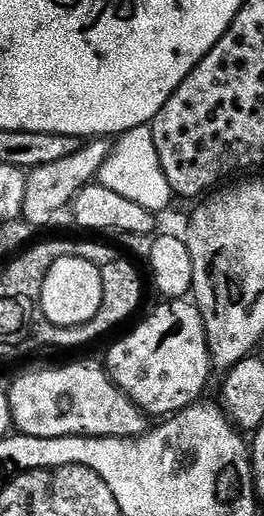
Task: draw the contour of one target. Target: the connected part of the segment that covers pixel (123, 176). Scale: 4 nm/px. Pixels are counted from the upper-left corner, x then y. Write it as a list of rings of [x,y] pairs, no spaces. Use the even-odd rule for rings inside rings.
[[[137,126],[136,129],[126,131],[118,136],[114,143],[98,173],[98,184],[149,212],[158,213],[167,208],[175,194],[159,166],[150,126]]]

